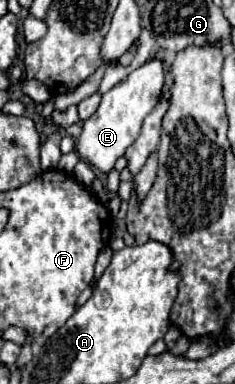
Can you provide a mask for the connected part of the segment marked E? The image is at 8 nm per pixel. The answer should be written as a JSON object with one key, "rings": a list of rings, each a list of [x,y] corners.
{"rings":[[[152,55],[144,65],[134,69],[122,83],[114,85],[108,93],[104,93],[98,111],[88,121],[84,121],[82,133],[76,139],[76,151],[78,151],[80,159],[88,161],[92,167],[96,167],[106,174],[110,173],[116,159],[122,157],[124,151],[140,135],[144,117],[148,113],[152,113],[156,103],[162,99],[162,89],[164,89],[166,79],[168,79],[166,61]]]}

